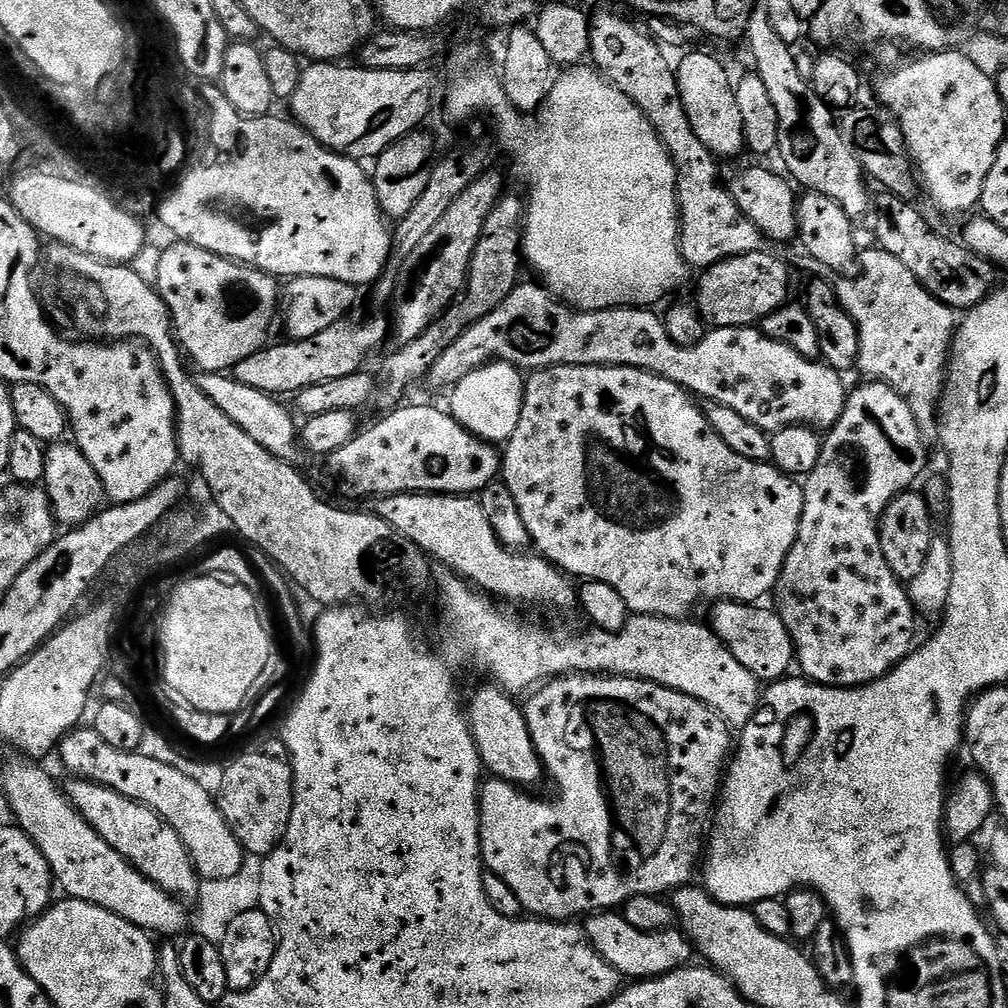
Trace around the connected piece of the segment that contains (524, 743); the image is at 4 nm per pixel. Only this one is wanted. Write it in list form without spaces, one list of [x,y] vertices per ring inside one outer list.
[[[491,682],[485,685],[485,688],[478,689],[473,694],[472,701],[469,704],[467,701],[466,704],[468,729],[474,738],[481,765],[489,777],[505,780],[508,784],[515,784],[524,790],[532,790],[540,779],[545,779],[546,773],[530,738],[523,707],[519,703],[516,705],[512,701],[515,699],[503,688]]]

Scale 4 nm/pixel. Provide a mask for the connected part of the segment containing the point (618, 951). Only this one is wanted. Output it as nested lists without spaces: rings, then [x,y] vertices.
[[[608,911],[612,912],[600,912],[592,917],[589,915],[583,921],[585,924],[582,924],[582,931],[599,956],[607,964],[614,966],[621,977],[631,978],[633,981],[653,980],[656,976],[665,976],[675,968],[687,968],[693,963],[694,945],[679,927],[666,928],[663,932],[643,932],[630,926],[630,922],[626,922],[619,911]]]

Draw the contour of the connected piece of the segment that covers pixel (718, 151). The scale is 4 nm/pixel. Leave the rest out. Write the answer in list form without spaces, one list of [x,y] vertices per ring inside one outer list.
[[[692,52],[689,56],[684,56],[678,60],[676,68],[676,81],[678,90],[682,94],[682,106],[686,106],[686,118],[690,118],[690,126],[694,126],[694,134],[702,138],[702,142],[718,158],[736,158],[741,151],[745,151],[744,123],[742,113],[738,111],[738,98],[734,87],[733,77],[728,77],[728,72],[712,56],[707,56],[704,52]]]

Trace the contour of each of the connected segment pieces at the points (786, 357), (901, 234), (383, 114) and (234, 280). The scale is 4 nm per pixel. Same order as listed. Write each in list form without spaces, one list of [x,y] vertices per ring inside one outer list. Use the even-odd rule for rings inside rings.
[[[518,283],[496,309],[468,328],[456,342],[446,348],[445,353],[434,362],[428,372],[427,383],[432,383],[436,388],[447,389],[449,386],[455,386],[476,368],[497,360],[504,360],[521,370],[552,368],[556,364],[637,368],[658,374],[704,400],[730,406],[730,410],[742,414],[746,422],[754,422],[754,426],[769,434],[797,426],[827,430],[838,422],[838,418],[842,418],[842,410],[848,400],[848,392],[846,387],[844,388],[845,377],[819,359],[808,360],[782,342],[767,340],[759,327],[714,328],[705,331],[702,342],[683,348],[674,343],[670,334],[666,334],[663,319],[659,315],[655,316],[652,313],[655,311],[647,307],[629,306],[607,308],[601,312],[582,312],[561,302],[543,283],[535,283]]]
[[[892,193],[880,194],[882,227],[878,230],[878,246],[893,254],[909,267],[932,296],[955,312],[965,312],[980,304],[997,285],[998,270],[960,243],[936,232],[928,231],[927,220],[913,207],[914,204]]]
[[[340,62],[309,63],[301,71],[298,90],[292,95],[290,116],[324,148],[357,162],[368,162],[423,125],[420,123],[432,108],[432,76],[424,68],[374,70],[344,66]]]
[[[172,242],[161,254],[160,261],[156,264],[154,287],[166,302],[168,313],[172,315],[174,335],[181,349],[189,361],[192,359],[197,364],[200,372],[227,373],[235,369],[236,364],[242,362],[242,358],[250,358],[250,354],[265,347],[270,340],[268,331],[272,328],[272,319],[275,316],[277,319],[278,305],[282,300],[277,277],[183,242]]]

